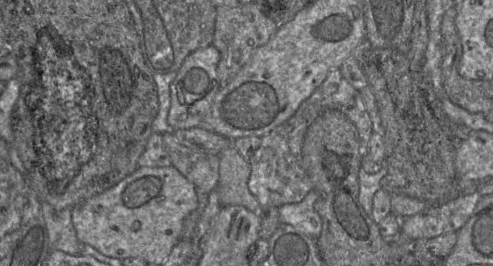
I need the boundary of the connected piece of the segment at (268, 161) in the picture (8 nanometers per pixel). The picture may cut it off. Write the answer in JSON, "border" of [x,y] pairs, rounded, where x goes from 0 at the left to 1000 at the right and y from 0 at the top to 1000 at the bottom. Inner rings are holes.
{"border":[[[675,259],[586,447],[529,515],[525,553],[503,602],[509,624],[503,707],[523,752],[531,789],[609,763],[637,711],[615,620],[615,526],[637,447],[667,410],[696,421],[718,462],[736,583],[744,575],[753,508],[759,496],[759,462],[742,414],[730,342],[698,293],[690,259]]]}

